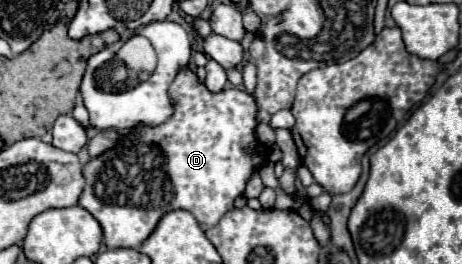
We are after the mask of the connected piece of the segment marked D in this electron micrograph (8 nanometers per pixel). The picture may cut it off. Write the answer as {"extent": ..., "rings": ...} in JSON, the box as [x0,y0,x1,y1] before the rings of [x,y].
{"extent":[79,68,267,248],"rings":[[[183,68],[169,86],[169,98],[175,104],[175,112],[167,122],[159,126],[135,126],[111,150],[105,150],[83,166],[85,188],[79,196],[79,206],[99,220],[107,248],[139,248],[169,210],[189,210],[199,224],[207,228],[215,226],[233,208],[235,198],[245,192],[253,172],[267,162],[267,148],[255,136],[257,104],[245,90],[227,88],[211,94],[195,72]]]}

